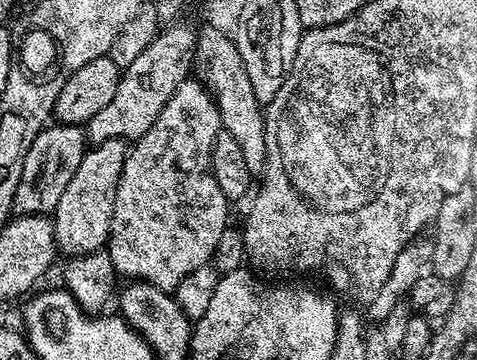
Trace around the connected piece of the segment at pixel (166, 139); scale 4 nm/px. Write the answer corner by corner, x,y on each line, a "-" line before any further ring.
192,84
181,85
170,103
162,107
162,115
158,115
154,127
138,138
124,160
106,246
106,252
121,278
175,287
190,271
209,264
215,258
218,239
222,239
222,231
229,228
230,203
212,174
214,139
222,132
220,113
211,96
199,84

